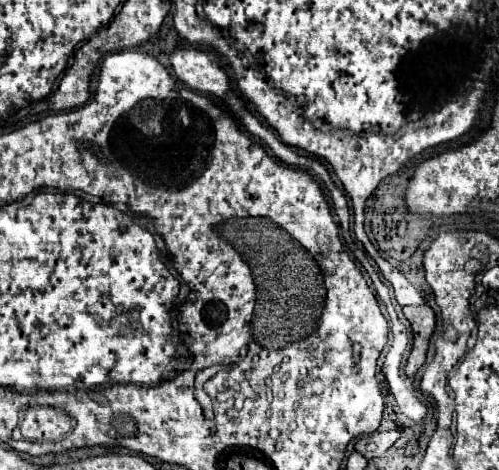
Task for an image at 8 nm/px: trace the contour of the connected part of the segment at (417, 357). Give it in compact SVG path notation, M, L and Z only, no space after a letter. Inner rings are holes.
M427 304L405 306L403 314L405 314L405 318L409 320L409 324L413 328L413 348L411 348L411 354L407 358L407 366L405 366L405 374L409 378L413 378L425 362L429 338L435 330L435 314Z

